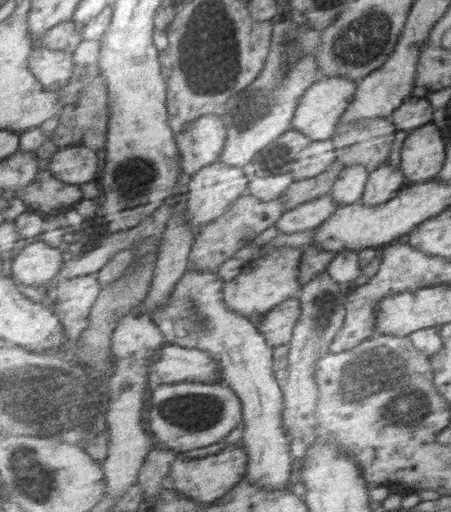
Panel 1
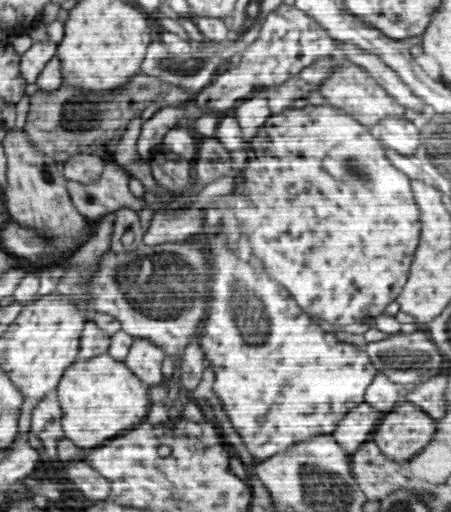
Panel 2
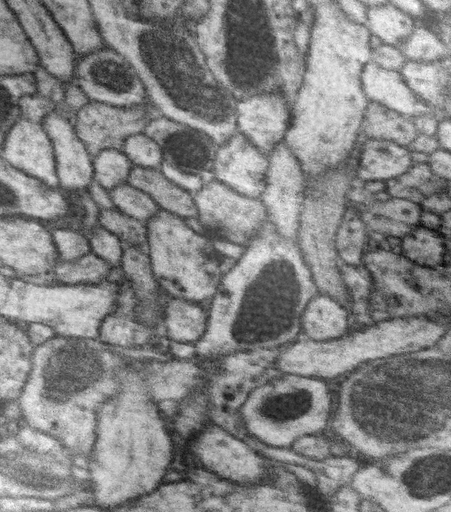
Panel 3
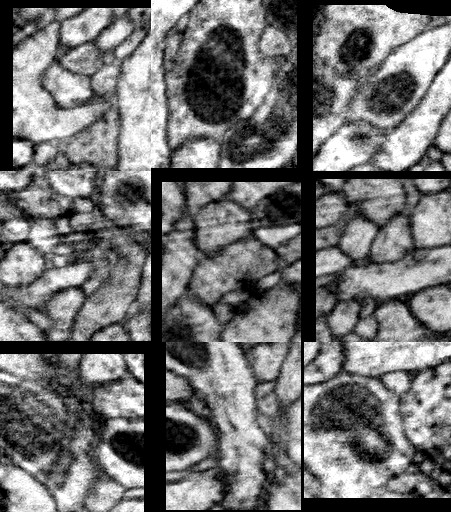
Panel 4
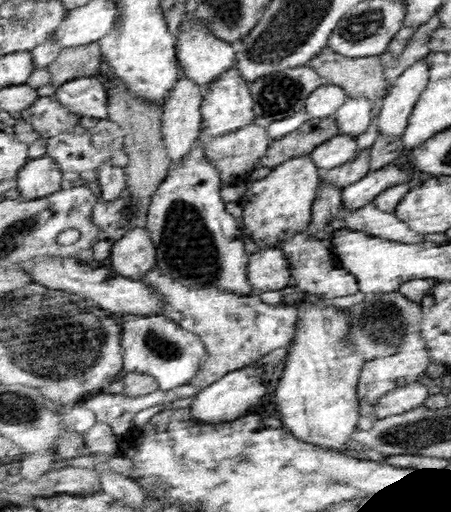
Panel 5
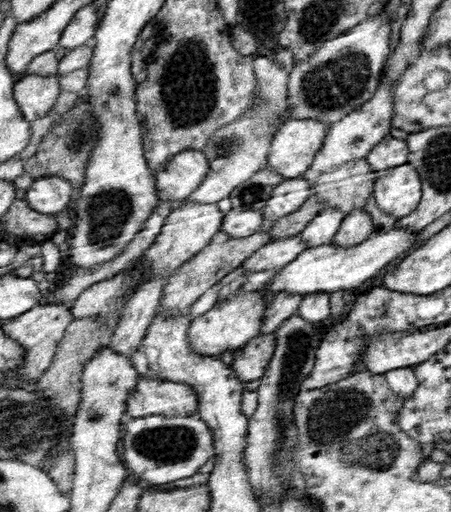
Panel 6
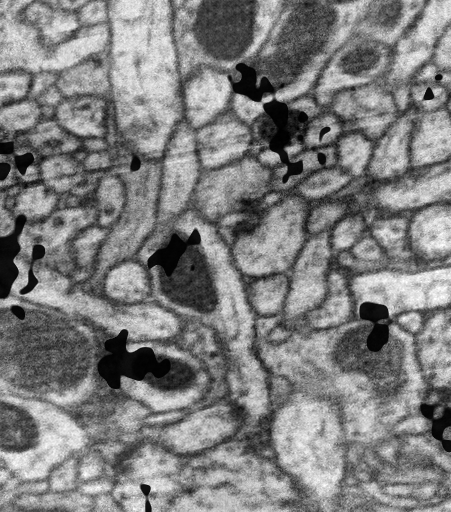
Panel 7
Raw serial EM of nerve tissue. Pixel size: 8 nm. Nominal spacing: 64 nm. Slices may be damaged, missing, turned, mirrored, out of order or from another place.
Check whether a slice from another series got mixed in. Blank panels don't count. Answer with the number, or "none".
2

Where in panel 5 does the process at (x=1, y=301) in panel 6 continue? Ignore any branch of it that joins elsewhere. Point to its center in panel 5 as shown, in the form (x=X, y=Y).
(x=41, y=177)

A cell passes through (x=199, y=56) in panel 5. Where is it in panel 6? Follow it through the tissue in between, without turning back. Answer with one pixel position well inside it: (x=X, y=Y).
(x=187, y=170)

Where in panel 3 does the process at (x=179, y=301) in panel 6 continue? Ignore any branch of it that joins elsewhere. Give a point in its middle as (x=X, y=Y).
(x=233, y=217)

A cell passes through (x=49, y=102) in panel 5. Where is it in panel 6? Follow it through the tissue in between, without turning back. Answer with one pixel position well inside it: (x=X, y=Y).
(x=24, y=226)

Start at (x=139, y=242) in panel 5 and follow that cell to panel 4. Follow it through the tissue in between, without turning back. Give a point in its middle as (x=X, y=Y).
(x=105, y=362)

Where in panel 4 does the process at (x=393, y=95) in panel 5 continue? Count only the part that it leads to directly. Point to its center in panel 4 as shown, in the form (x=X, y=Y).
(x=396, y=240)

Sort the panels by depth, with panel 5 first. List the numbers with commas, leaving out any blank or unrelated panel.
5, 3, 7, 4, 1, 6

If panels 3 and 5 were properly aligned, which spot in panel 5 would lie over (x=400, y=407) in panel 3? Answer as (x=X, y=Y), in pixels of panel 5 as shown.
(x=52, y=343)

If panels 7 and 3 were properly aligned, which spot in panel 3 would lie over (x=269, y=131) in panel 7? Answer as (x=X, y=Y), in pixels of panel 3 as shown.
(x=196, y=158)

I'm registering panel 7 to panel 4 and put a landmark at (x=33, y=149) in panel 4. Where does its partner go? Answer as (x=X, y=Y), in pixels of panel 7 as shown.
(x=29, y=84)

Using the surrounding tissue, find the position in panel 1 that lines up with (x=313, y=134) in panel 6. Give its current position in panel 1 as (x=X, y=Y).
(x=336, y=98)

